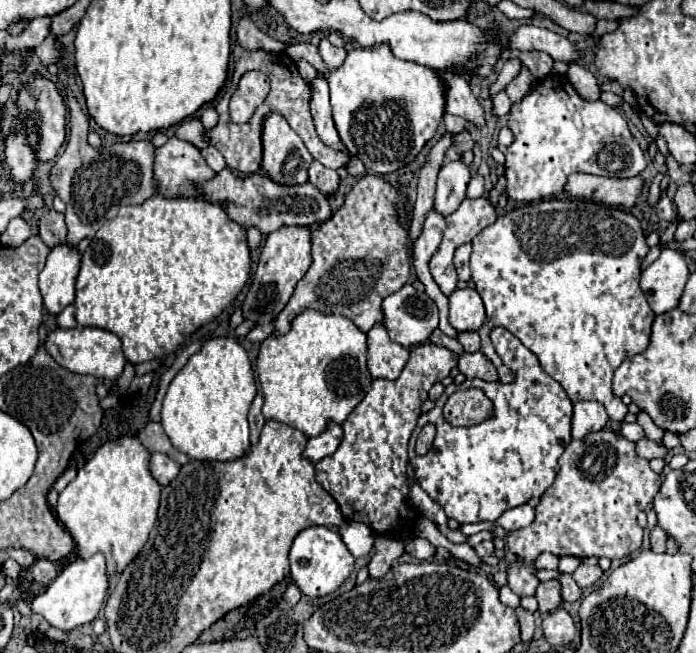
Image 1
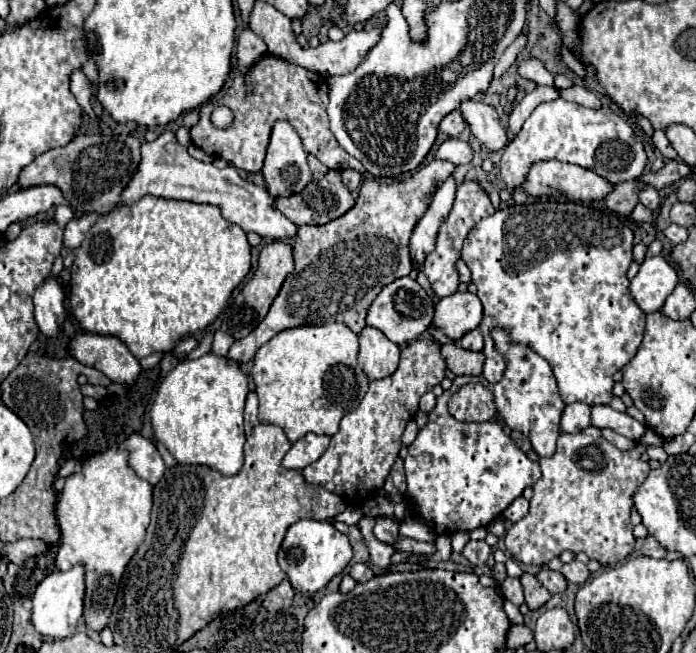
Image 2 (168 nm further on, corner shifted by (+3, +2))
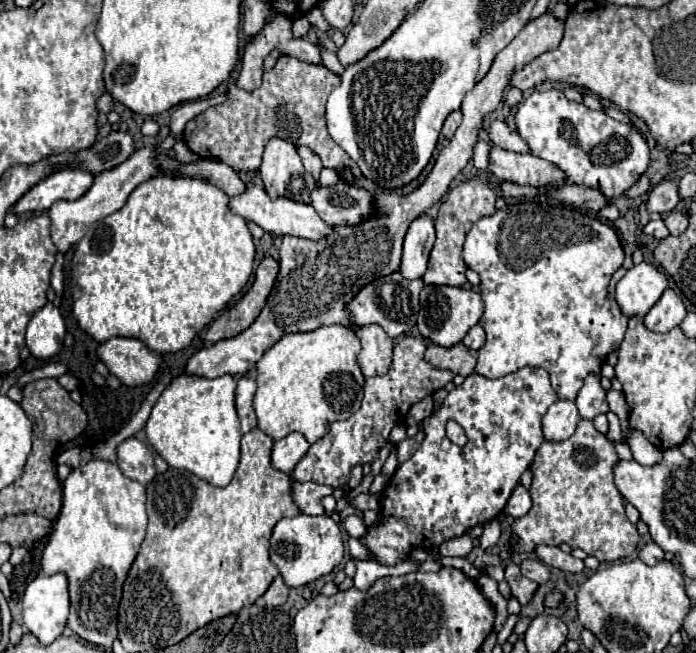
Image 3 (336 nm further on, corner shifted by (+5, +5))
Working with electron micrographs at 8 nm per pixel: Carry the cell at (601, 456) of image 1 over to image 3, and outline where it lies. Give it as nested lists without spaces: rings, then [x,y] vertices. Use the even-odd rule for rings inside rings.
[[[580,420],[576,426],[576,432],[568,440],[562,440],[558,444],[544,442],[536,450],[534,462],[530,466],[534,474],[534,480],[530,486],[532,508],[524,518],[518,518],[512,524],[512,532],[520,538],[514,550],[534,552],[538,544],[560,546],[562,542],[566,542],[572,548],[582,548],[586,554],[596,556],[600,562],[614,562],[614,560],[630,556],[640,542],[640,534],[638,534],[638,528],[626,518],[624,498],[614,486],[612,468],[616,462],[618,462],[618,454],[614,452],[612,442],[604,434],[600,434],[590,420]]]

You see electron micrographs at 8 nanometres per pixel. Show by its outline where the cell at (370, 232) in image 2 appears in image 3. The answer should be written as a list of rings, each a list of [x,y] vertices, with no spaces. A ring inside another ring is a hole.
[[[544,12],[536,20],[530,20],[522,28],[522,32],[504,50],[498,52],[488,74],[480,82],[476,82],[476,86],[464,96],[462,108],[460,108],[462,124],[458,126],[450,144],[440,150],[432,172],[428,174],[426,182],[418,190],[414,190],[408,196],[398,196],[394,192],[378,194],[374,200],[378,208],[378,216],[354,228],[336,226],[334,236],[328,236],[326,240],[312,242],[296,236],[282,236],[280,274],[268,296],[268,304],[264,306],[256,322],[242,334],[228,340],[220,340],[196,352],[184,368],[186,374],[200,376],[200,378],[218,378],[224,374],[230,374],[230,376],[246,374],[262,358],[262,354],[270,346],[274,346],[284,334],[310,332],[326,324],[350,326],[344,306],[356,296],[358,288],[366,286],[370,280],[378,276],[392,274],[400,268],[402,242],[410,222],[418,218],[424,210],[428,210],[434,202],[438,202],[446,192],[446,188],[450,186],[450,182],[454,180],[454,176],[468,164],[468,160],[472,158],[474,144],[478,140],[478,132],[482,128],[482,120],[484,116],[492,114],[502,102],[502,96],[504,96],[502,92],[508,86],[514,70],[524,68],[542,52],[554,50],[560,44],[562,34],[564,34],[564,22],[554,18],[552,12]]]

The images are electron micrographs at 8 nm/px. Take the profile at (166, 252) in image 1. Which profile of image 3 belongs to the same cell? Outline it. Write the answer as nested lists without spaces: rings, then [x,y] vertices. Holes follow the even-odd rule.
[[[168,174],[166,176],[154,176],[154,178],[148,178],[146,182],[142,182],[140,186],[136,186],[134,192],[128,196],[126,204],[120,210],[116,210],[114,214],[96,222],[86,232],[86,236],[78,242],[76,252],[72,256],[72,270],[70,270],[72,312],[74,312],[80,328],[84,332],[88,332],[100,344],[110,340],[112,336],[128,336],[128,338],[142,340],[150,350],[154,350],[158,354],[178,352],[178,350],[190,346],[194,336],[198,336],[228,306],[228,302],[236,294],[242,292],[242,288],[250,280],[254,258],[256,258],[256,248],[254,248],[254,242],[252,242],[252,234],[246,226],[246,220],[230,210],[228,196],[220,188],[216,188],[216,186],[212,186],[212,184],[208,184],[200,178],[184,178],[184,176],[168,176]]]

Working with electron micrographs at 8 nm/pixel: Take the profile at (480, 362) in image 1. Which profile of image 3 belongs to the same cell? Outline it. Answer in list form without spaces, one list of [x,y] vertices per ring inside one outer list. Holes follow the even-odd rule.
[[[428,344],[426,352],[424,352],[424,360],[428,364],[432,364],[434,368],[446,368],[460,376],[468,376],[474,372],[476,358],[478,358],[478,354],[470,348],[466,348],[464,344],[456,344],[452,348]]]

